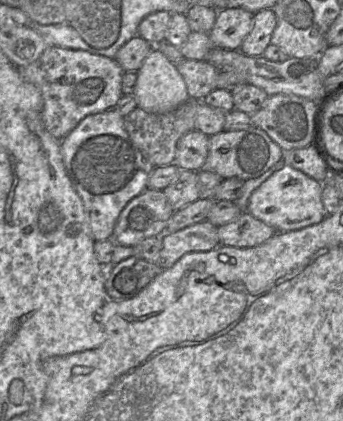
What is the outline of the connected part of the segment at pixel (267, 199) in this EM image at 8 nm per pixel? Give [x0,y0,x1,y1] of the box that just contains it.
[245,164,326,232]

